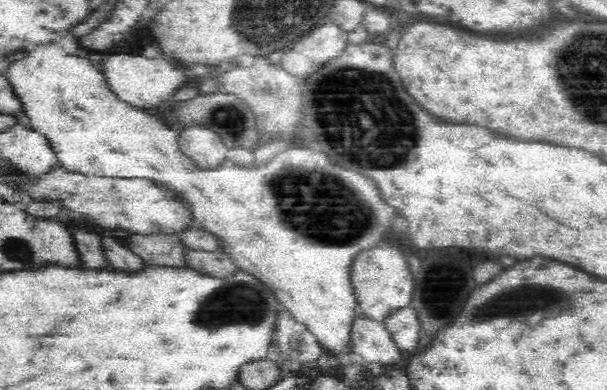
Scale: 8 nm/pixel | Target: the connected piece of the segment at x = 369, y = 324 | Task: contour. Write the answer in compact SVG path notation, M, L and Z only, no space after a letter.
M359 311L352 316L348 334L348 352L354 360L363 364L379 365L400 363L401 352L381 322L370 320Z

